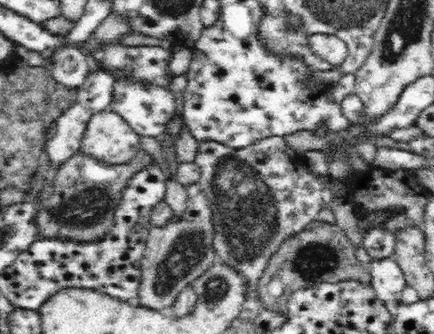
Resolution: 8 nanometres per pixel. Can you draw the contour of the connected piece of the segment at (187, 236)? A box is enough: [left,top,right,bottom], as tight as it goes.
[136,182,219,310]

